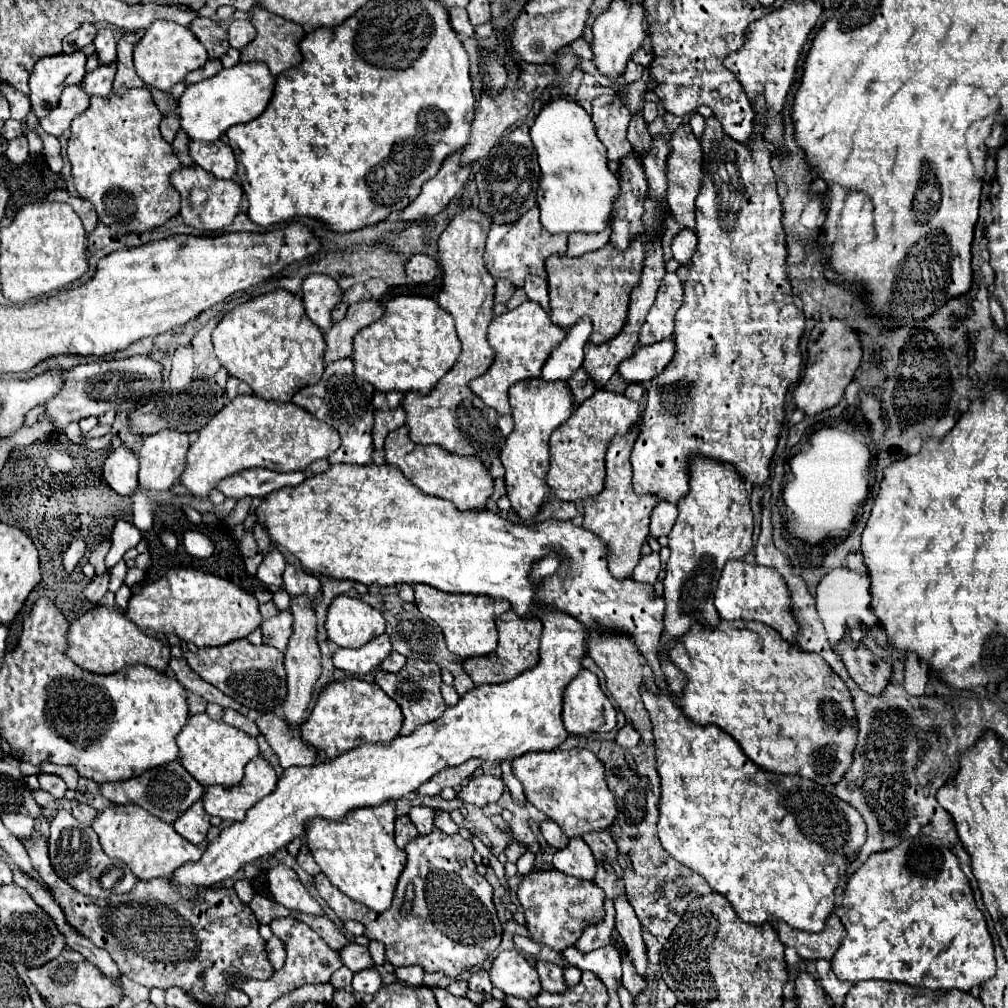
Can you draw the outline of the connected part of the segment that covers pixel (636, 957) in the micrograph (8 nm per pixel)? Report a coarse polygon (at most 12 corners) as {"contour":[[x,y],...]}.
{"contour":[[626,898],[616,904],[616,930],[628,958],[646,976],[642,924]]}

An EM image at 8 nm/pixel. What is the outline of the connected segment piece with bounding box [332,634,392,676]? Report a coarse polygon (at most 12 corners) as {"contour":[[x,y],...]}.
{"contour":[[378,636],[362,648],[338,648],[334,666],[368,674],[392,652],[390,638]]}

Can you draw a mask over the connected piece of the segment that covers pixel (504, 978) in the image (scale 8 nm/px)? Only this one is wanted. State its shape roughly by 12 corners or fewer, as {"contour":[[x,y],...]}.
{"contour":[[516,950],[496,956],[490,980],[504,994],[532,1000],[536,968]]}

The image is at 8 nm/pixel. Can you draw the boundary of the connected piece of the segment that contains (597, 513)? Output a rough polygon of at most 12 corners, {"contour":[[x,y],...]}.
{"contour":[[638,426],[606,452],[604,490],[584,500],[584,528],[608,548],[614,578],[632,576],[654,496],[634,496]]}

